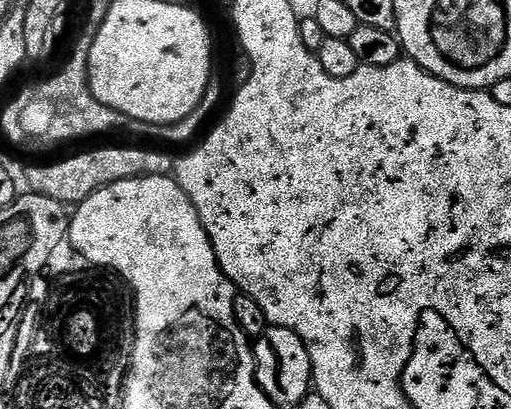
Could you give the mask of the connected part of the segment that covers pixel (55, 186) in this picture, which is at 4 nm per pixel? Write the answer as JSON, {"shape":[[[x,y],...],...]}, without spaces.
{"shape":[[[94,147],[91,151],[70,155],[59,163],[30,167],[23,173],[22,179],[20,175],[20,183],[29,194],[52,197],[52,201],[60,201],[64,205],[77,205],[92,197],[92,193],[116,181],[149,175],[170,175],[176,162],[175,156],[170,156],[169,150],[158,150],[162,151],[149,151],[146,147]]]}

